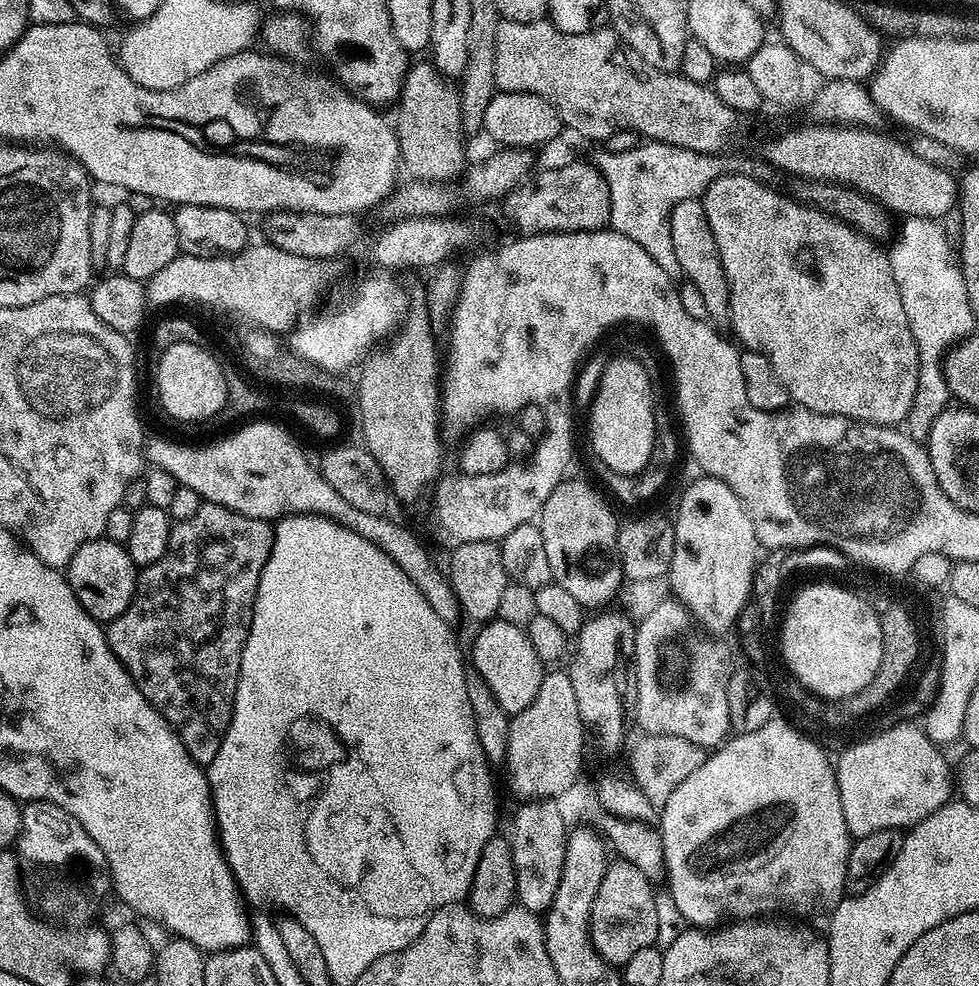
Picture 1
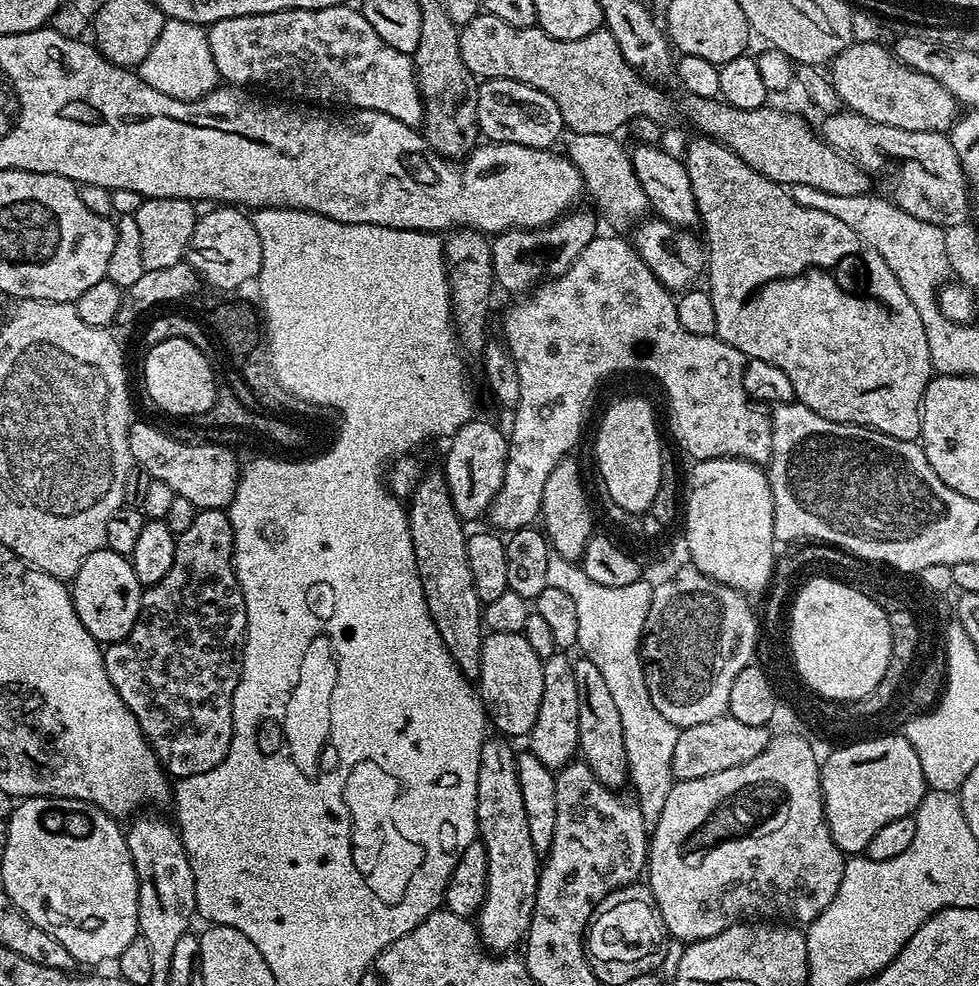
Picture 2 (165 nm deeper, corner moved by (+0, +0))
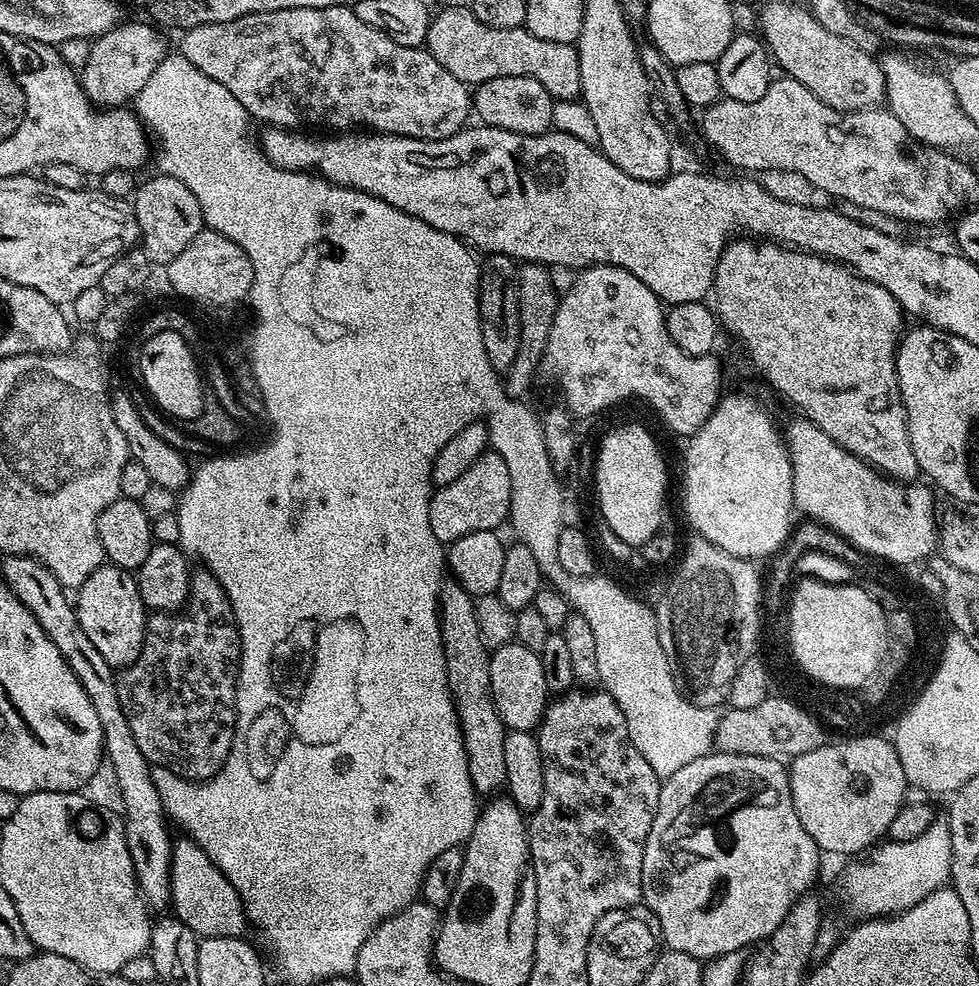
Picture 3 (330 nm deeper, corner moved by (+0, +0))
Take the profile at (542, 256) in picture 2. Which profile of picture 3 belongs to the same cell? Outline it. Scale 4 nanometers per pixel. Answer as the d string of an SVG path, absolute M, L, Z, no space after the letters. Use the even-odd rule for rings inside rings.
M521 263L515 269L519 331L518 354L511 362L503 377L504 395L513 398L524 398L536 380L536 371L541 371L544 363L546 342L550 338L550 326L554 326L554 314L558 303L558 291L552 285L552 276L543 264Z

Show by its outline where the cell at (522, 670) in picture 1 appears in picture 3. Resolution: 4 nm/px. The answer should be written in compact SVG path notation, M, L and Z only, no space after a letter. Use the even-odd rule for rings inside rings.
M515 642L495 649L490 656L490 690L505 729L513 732L539 729L544 709L550 703L546 674L542 674L539 652Z

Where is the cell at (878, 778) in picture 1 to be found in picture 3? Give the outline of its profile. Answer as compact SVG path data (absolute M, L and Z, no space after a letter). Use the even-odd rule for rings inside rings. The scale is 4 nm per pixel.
M856 734L852 736L853 740L840 740L837 744L826 742L818 750L791 757L788 777L794 810L798 810L798 818L802 826L806 826L806 834L814 838L821 853L833 852L836 856L847 858L867 853L873 845L887 837L894 814L898 814L906 802L904 791L909 791L910 785L902 770L902 762L898 762L895 743L891 739L883 740L881 736Z

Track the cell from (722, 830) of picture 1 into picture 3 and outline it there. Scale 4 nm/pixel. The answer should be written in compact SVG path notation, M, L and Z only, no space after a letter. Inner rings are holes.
M713 750L707 756L694 758L694 762L682 766L682 770L674 770L674 774L663 777L658 794L658 810L654 814L654 822L650 826L650 834L646 838L642 854L642 900L658 918L663 943L671 951L690 954L695 960L707 962L722 954L751 949L767 940L770 934L774 934L774 930L782 926L782 918L790 914L792 907L803 896L813 891L812 883L820 872L822 853L814 838L806 834L806 826L802 826L798 810L794 810L788 768L780 764L783 763L771 756L743 756Z

